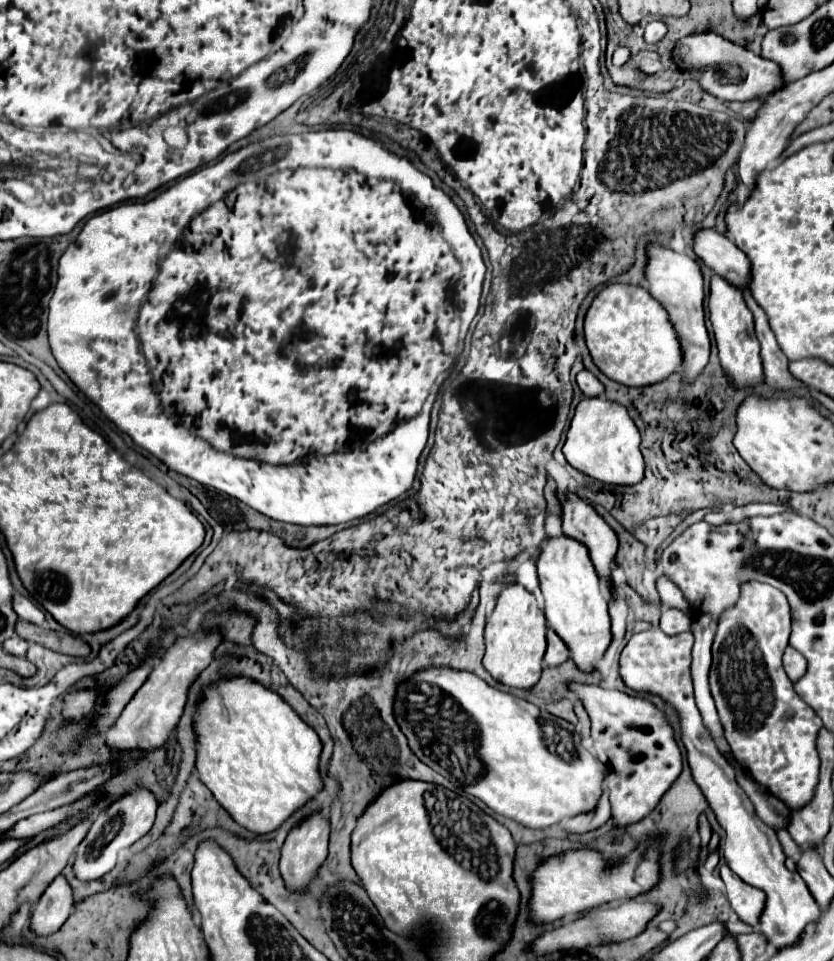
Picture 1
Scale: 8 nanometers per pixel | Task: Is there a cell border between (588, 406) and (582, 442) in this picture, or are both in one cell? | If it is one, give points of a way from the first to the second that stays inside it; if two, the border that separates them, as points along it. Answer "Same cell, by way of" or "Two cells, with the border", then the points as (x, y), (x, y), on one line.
Same cell, by way of (584, 424)

